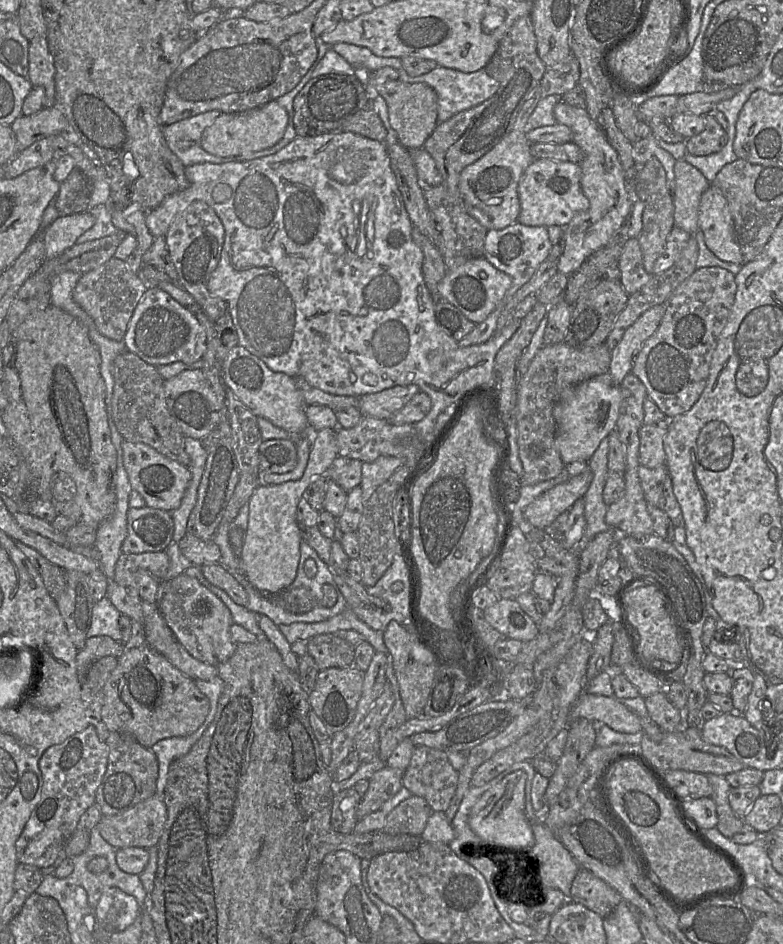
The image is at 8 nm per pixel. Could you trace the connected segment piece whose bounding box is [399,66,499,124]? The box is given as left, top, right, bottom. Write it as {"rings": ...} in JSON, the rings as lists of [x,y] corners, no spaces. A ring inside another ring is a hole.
{"rings":[[[438,66],[431,72],[417,77],[411,77],[406,71],[401,71],[399,80],[406,83],[425,83],[432,87],[438,97],[437,124],[450,119],[455,114],[473,108],[491,98],[499,89],[499,82],[490,77],[485,69],[473,73],[464,73],[458,70]]]}

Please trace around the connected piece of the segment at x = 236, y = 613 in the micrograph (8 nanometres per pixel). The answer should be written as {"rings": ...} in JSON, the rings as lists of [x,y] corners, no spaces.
{"rings":[[[193,566],[192,568],[187,569],[184,573],[194,576],[195,578],[197,578],[201,584],[203,584],[205,587],[207,587],[211,592],[213,592],[218,598],[220,598],[222,600],[222,602],[228,607],[228,609],[231,612],[233,621],[235,624],[242,626],[243,628],[245,628],[246,630],[248,630],[249,632],[253,633],[255,636],[257,636],[257,638],[265,638],[263,631],[261,630],[260,626],[259,626],[259,615],[264,615],[264,614],[259,614],[256,613],[254,611],[250,611],[247,608],[245,608],[242,605],[238,605],[236,604],[228,595],[225,591],[223,591],[222,589],[212,585],[210,582],[208,582],[202,572],[200,567],[198,566]]]}

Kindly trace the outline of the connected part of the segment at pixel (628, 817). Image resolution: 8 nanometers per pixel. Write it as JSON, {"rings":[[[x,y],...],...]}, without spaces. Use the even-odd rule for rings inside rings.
{"rings":[[[624,760],[617,763],[612,768],[609,775],[609,779],[606,784],[606,795],[610,805],[612,806],[618,818],[622,821],[622,823],[628,828],[628,830],[635,837],[638,846],[640,847],[640,849],[642,850],[645,856],[648,868],[651,871],[651,873],[656,875],[659,878],[663,887],[666,888],[672,895],[674,895],[682,904],[689,905],[710,891],[714,890],[732,891],[738,887],[739,884],[738,877],[735,871],[732,869],[732,867],[727,863],[727,861],[724,858],[705,848],[685,829],[685,827],[679,822],[671,801],[658,789],[652,777],[638,762],[634,760]]]}

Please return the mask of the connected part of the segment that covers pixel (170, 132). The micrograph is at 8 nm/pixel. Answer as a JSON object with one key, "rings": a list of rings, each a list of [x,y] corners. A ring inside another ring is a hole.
{"rings":[[[211,110],[163,127],[163,135],[169,148],[185,167],[205,162],[213,164],[233,162],[232,160],[234,159],[230,159],[230,157],[219,157],[209,154],[201,146],[201,137],[204,129],[210,126],[220,114],[222,113],[218,110]]]}

